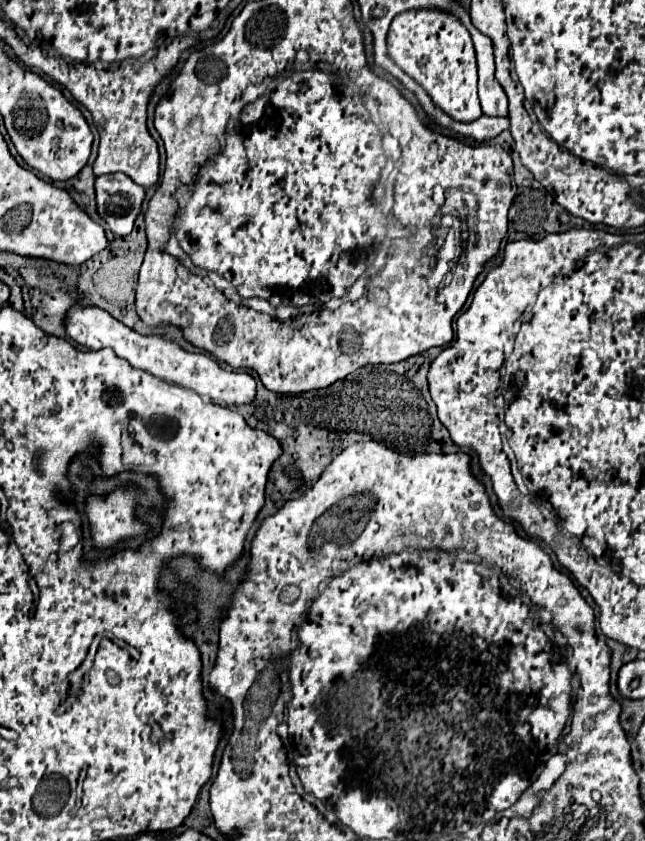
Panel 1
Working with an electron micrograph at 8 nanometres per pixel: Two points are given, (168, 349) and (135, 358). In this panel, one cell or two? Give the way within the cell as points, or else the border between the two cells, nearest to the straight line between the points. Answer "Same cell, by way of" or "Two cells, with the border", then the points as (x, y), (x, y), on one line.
Same cell, by way of (159, 356), (135, 360)

